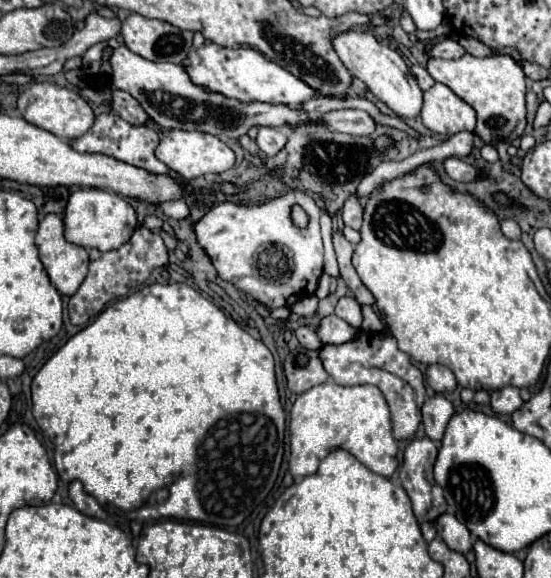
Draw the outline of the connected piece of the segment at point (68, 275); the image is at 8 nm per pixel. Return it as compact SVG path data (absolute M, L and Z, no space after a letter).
M48 214L40 222L40 228L36 232L36 246L38 246L38 254L40 254L40 260L46 268L50 282L56 286L56 290L60 294L72 296L80 288L80 284L84 282L84 278L88 274L88 252L82 246L70 244L64 238L64 222L56 214Z

